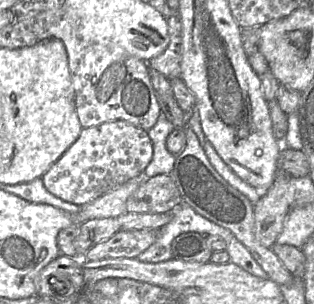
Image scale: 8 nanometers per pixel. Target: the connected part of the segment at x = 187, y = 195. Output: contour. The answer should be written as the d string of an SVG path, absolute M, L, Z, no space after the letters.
M171 95L160 98L160 109L175 128L183 128L186 133L185 147L176 155L173 170L170 173L181 195L181 202L186 203L210 221L230 230L247 247L254 259L275 283L278 285L291 283L294 276L272 249L264 247L255 236L254 204L232 187L212 166L198 137L187 126L186 113L179 107L175 97Z

